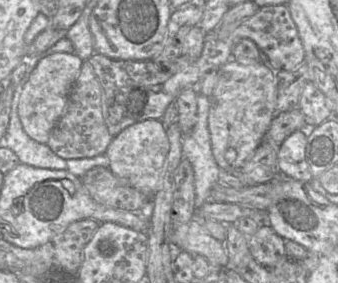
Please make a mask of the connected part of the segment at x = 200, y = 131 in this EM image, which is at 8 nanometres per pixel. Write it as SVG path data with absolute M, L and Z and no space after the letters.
M197 93L197 120L188 135L182 136L182 158L187 159L194 172L196 208L210 200L210 193L218 183L219 167L211 150L208 114L209 97Z

